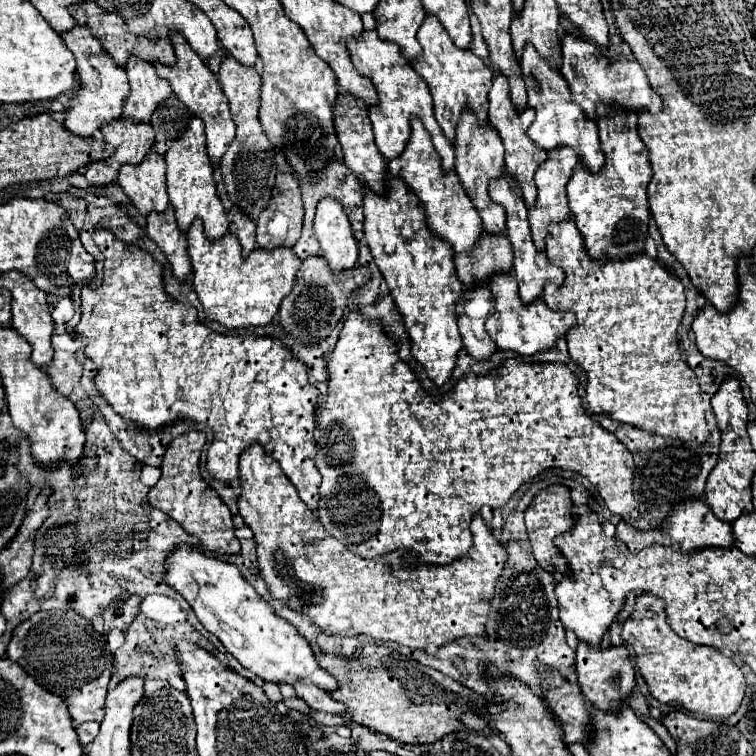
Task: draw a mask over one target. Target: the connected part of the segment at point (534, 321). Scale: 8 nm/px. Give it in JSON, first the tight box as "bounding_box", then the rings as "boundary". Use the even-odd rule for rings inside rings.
{"bounding_box":[485,273,575,355],"boundary":[[[497,273],[489,283],[495,295],[495,313],[487,319],[485,327],[495,345],[503,351],[515,351],[519,355],[535,355],[541,349],[551,349],[557,343],[557,335],[565,335],[575,323],[573,311],[553,311],[545,305],[543,299],[535,299],[535,303],[521,303],[517,291],[517,279],[513,273]]]}

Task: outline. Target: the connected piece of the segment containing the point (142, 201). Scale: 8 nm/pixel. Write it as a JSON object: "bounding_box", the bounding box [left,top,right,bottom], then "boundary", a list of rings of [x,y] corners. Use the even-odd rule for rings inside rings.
{"bounding_box":[117,149,169,211],"boundary":[[[151,149],[141,165],[123,165],[119,169],[117,183],[139,211],[165,211],[169,205],[165,171],[165,157]]]}

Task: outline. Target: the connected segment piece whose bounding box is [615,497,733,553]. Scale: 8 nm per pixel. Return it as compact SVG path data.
M683 499L681 503L677 503L669 517L663 519L663 523L655 529L649 529L649 531L639 531L635 527L631 527L629 523L621 521L617 525L617 533L615 533L617 539L621 539L623 543L627 543L629 551L631 553L639 553L643 547L649 547L653 543L659 543L659 545L675 545L679 543L683 551L693 551L693 549L699 549L699 547L729 547L733 545L733 535L731 535L731 523L727 521L721 521L715 517L715 513L711 511L711 507L705 503L705 499Z

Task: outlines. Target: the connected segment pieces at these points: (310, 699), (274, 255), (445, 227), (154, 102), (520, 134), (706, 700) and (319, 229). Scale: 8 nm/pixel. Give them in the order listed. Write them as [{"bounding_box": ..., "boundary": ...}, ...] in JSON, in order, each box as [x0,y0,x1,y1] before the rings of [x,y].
[{"bounding_box":[293,681,343,713],"boundary":[[[299,681],[293,687],[295,687],[297,697],[303,699],[315,711],[325,711],[325,713],[339,713],[339,711],[343,711],[343,705],[339,701],[331,699],[323,689],[319,689],[317,685],[313,685],[309,681]]]},{"bounding_box":[187,219,301,327],"boundary":[[[195,219],[187,231],[189,257],[193,265],[193,287],[199,301],[205,307],[205,315],[225,327],[267,325],[277,315],[281,301],[291,293],[295,285],[295,273],[301,267],[301,259],[293,249],[253,249],[243,257],[239,239],[233,233],[225,233],[221,239],[207,239],[203,233],[203,221]]]},{"bounding_box":[389,117,483,253],"boundary":[[[411,117],[411,139],[407,141],[405,151],[397,159],[389,161],[389,173],[403,179],[419,195],[421,203],[427,209],[429,229],[441,239],[447,239],[457,253],[465,253],[477,243],[479,235],[483,233],[479,211],[475,209],[463,185],[459,183],[457,173],[453,169],[449,173],[443,171],[441,157],[435,151],[431,143],[431,135],[427,133],[419,117]]]},{"bounding_box":[123,55,173,121],"boundary":[[[135,55],[129,57],[125,71],[131,91],[129,97],[123,101],[123,115],[133,121],[149,121],[155,107],[173,91],[167,79],[161,79],[155,73],[153,63],[143,61]]]},{"bounding_box":[489,73,547,207],"boundary":[[[495,73],[493,87],[489,91],[489,119],[491,119],[493,127],[499,131],[499,137],[503,139],[503,145],[505,145],[505,171],[519,181],[527,207],[533,207],[533,203],[537,199],[537,187],[535,187],[533,175],[535,175],[537,167],[545,161],[547,153],[541,147],[537,147],[535,143],[531,143],[531,139],[527,139],[527,127],[533,121],[533,109],[531,107],[525,107],[523,111],[515,109],[515,105],[511,103],[511,97],[509,97],[509,83],[507,83],[505,75],[499,75],[499,73]]]},{"bounding_box":[623,593,745,719],"boundary":[[[651,593],[637,597],[635,613],[623,625],[623,641],[627,647],[635,649],[635,661],[649,685],[649,693],[659,703],[683,707],[709,719],[729,717],[741,705],[745,695],[743,671],[719,649],[693,645],[679,637],[667,623],[663,599]]]},{"bounding_box":[315,197,359,273],"boundary":[[[325,197],[317,203],[315,233],[331,269],[339,273],[357,265],[359,245],[353,237],[351,221],[337,199]]]}]

